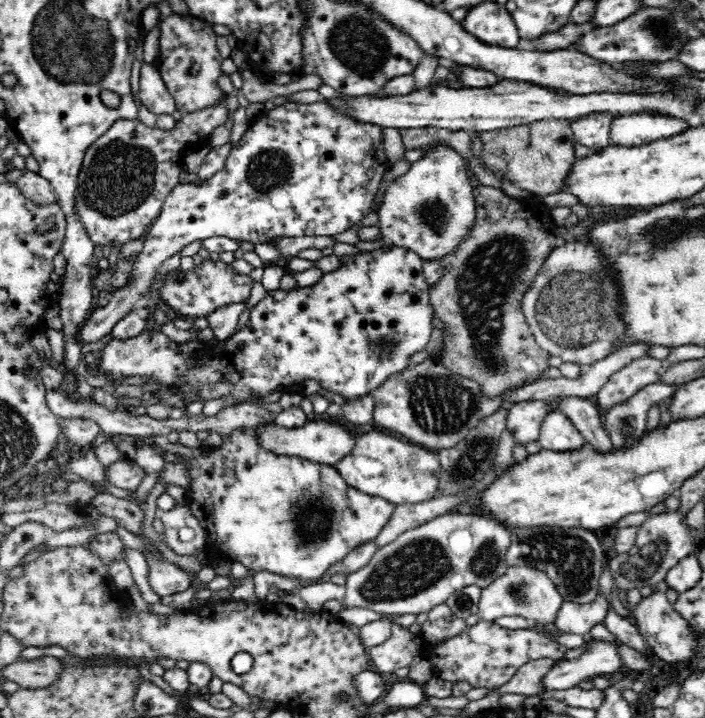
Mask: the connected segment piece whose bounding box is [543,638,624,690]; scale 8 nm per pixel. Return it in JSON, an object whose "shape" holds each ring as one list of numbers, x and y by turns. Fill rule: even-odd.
{"shape":[[591,638,585,640,582,652,576,658,555,661,543,676,543,685,547,690,568,690,584,680,592,680,595,676,610,676,623,665,619,642]]}

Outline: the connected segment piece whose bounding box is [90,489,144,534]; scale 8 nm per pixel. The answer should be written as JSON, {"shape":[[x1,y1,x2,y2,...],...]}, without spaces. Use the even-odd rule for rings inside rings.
{"shape":[[99,489,97,495,90,499,90,504,100,511,100,516,114,519,118,521,119,526,134,534,140,534,144,511,132,501,121,499]]}

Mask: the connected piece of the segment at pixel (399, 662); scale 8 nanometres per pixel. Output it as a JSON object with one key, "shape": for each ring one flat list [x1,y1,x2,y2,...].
{"shape":[[394,622,390,638,378,646,367,649,371,666,374,666,378,673,392,673,398,668,409,667,422,651,416,634]]}

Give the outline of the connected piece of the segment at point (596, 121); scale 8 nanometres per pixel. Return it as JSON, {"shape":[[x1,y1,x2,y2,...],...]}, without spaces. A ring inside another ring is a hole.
{"shape":[[590,112,582,119,571,122,578,143,597,151,609,145,612,120,617,116,611,112]]}

